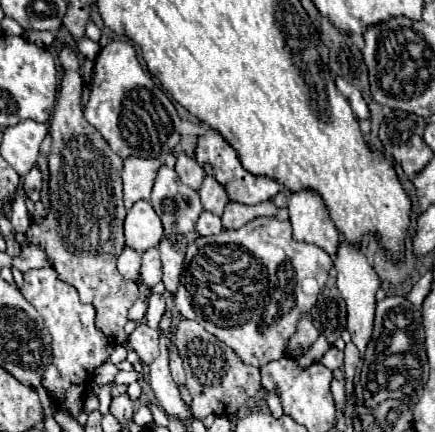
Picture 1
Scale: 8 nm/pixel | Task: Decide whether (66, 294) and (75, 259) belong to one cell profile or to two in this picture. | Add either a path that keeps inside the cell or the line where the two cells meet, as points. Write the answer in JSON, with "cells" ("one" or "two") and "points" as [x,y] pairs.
{"cells":"two","points":[[49,265],[55,269],[57,276],[63,282],[68,282],[77,289],[81,302],[93,305],[96,312],[95,326],[114,345]]}

